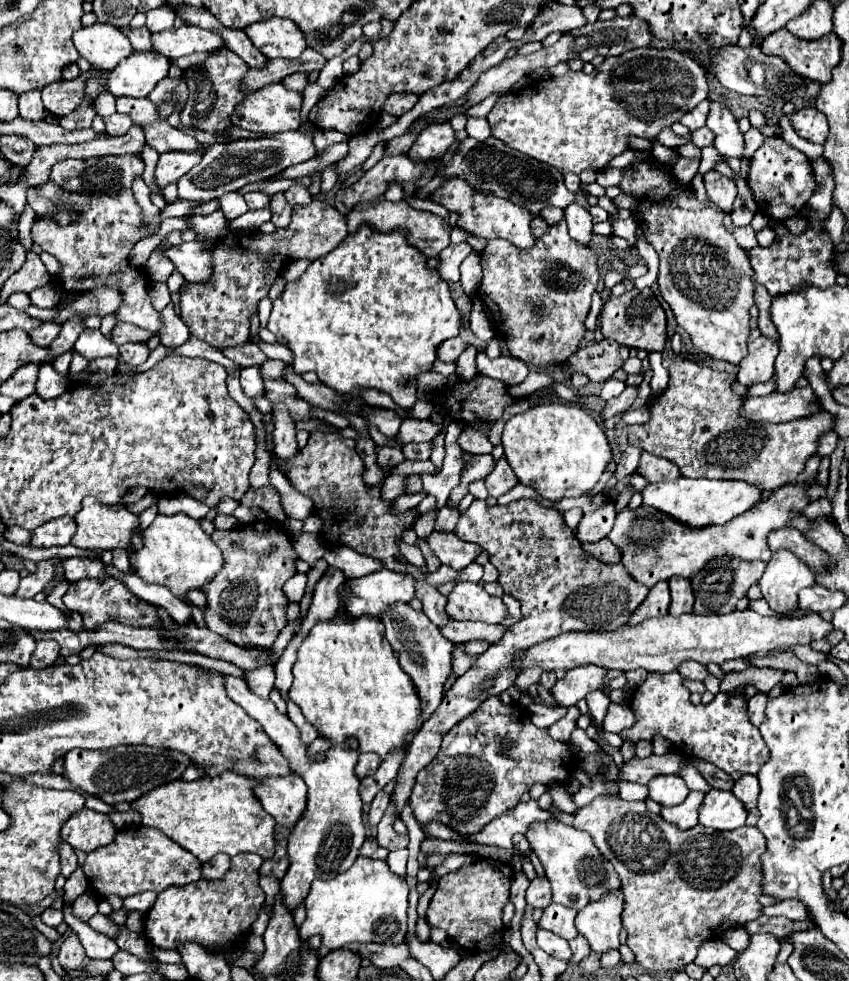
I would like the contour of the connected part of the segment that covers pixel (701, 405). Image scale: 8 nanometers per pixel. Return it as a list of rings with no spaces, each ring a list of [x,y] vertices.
[[[677,360],[669,366],[669,384],[663,394],[649,400],[649,422],[639,426],[629,426],[629,444],[641,448],[653,456],[667,458],[677,464],[683,478],[711,478],[711,480],[743,480],[755,484],[761,490],[777,490],[789,480],[803,472],[809,456],[817,452],[819,434],[831,430],[833,416],[825,410],[811,418],[793,420],[785,424],[753,422],[741,416],[743,398],[733,392],[735,376],[727,372],[711,370],[709,366],[697,364],[693,360]]]

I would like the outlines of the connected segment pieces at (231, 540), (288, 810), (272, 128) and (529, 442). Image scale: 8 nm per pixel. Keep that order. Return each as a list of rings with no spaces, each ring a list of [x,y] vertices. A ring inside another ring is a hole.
[[[253,522],[239,530],[217,530],[211,536],[221,548],[225,564],[201,588],[201,592],[207,596],[203,618],[209,630],[241,648],[271,648],[287,624],[287,598],[281,588],[291,576],[295,576],[297,556],[289,536],[285,536],[281,528],[269,526],[267,530],[269,532],[259,532],[259,524]]]
[[[289,772],[287,776],[261,778],[253,792],[275,822],[289,828],[295,826],[307,804],[307,788],[303,778],[295,772]]]
[[[267,84],[253,96],[247,96],[247,100],[241,100],[235,106],[235,112],[231,114],[231,124],[249,132],[267,134],[267,132],[285,132],[285,130],[297,130],[299,128],[299,110],[301,110],[303,94],[285,90],[285,86],[279,84]]]
[[[561,402],[537,404],[527,412],[513,416],[505,424],[501,444],[505,458],[521,484],[553,502],[589,492],[601,480],[613,458],[613,448],[601,424],[579,406]]]

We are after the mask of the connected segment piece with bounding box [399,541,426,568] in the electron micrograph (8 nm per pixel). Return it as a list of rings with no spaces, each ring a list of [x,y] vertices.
[[[400,541],[399,548],[407,562],[420,568],[425,566],[425,559],[418,547],[414,545],[408,545],[405,542]]]

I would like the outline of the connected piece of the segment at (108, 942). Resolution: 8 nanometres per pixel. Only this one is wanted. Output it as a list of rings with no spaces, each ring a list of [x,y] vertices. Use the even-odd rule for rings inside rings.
[[[71,905],[63,908],[63,914],[65,914],[65,922],[69,924],[69,928],[77,932],[77,936],[79,936],[79,940],[81,940],[81,944],[83,944],[89,958],[105,960],[105,958],[111,958],[119,950],[117,944],[109,936],[93,930],[85,922],[79,922],[79,918],[73,916]]]

